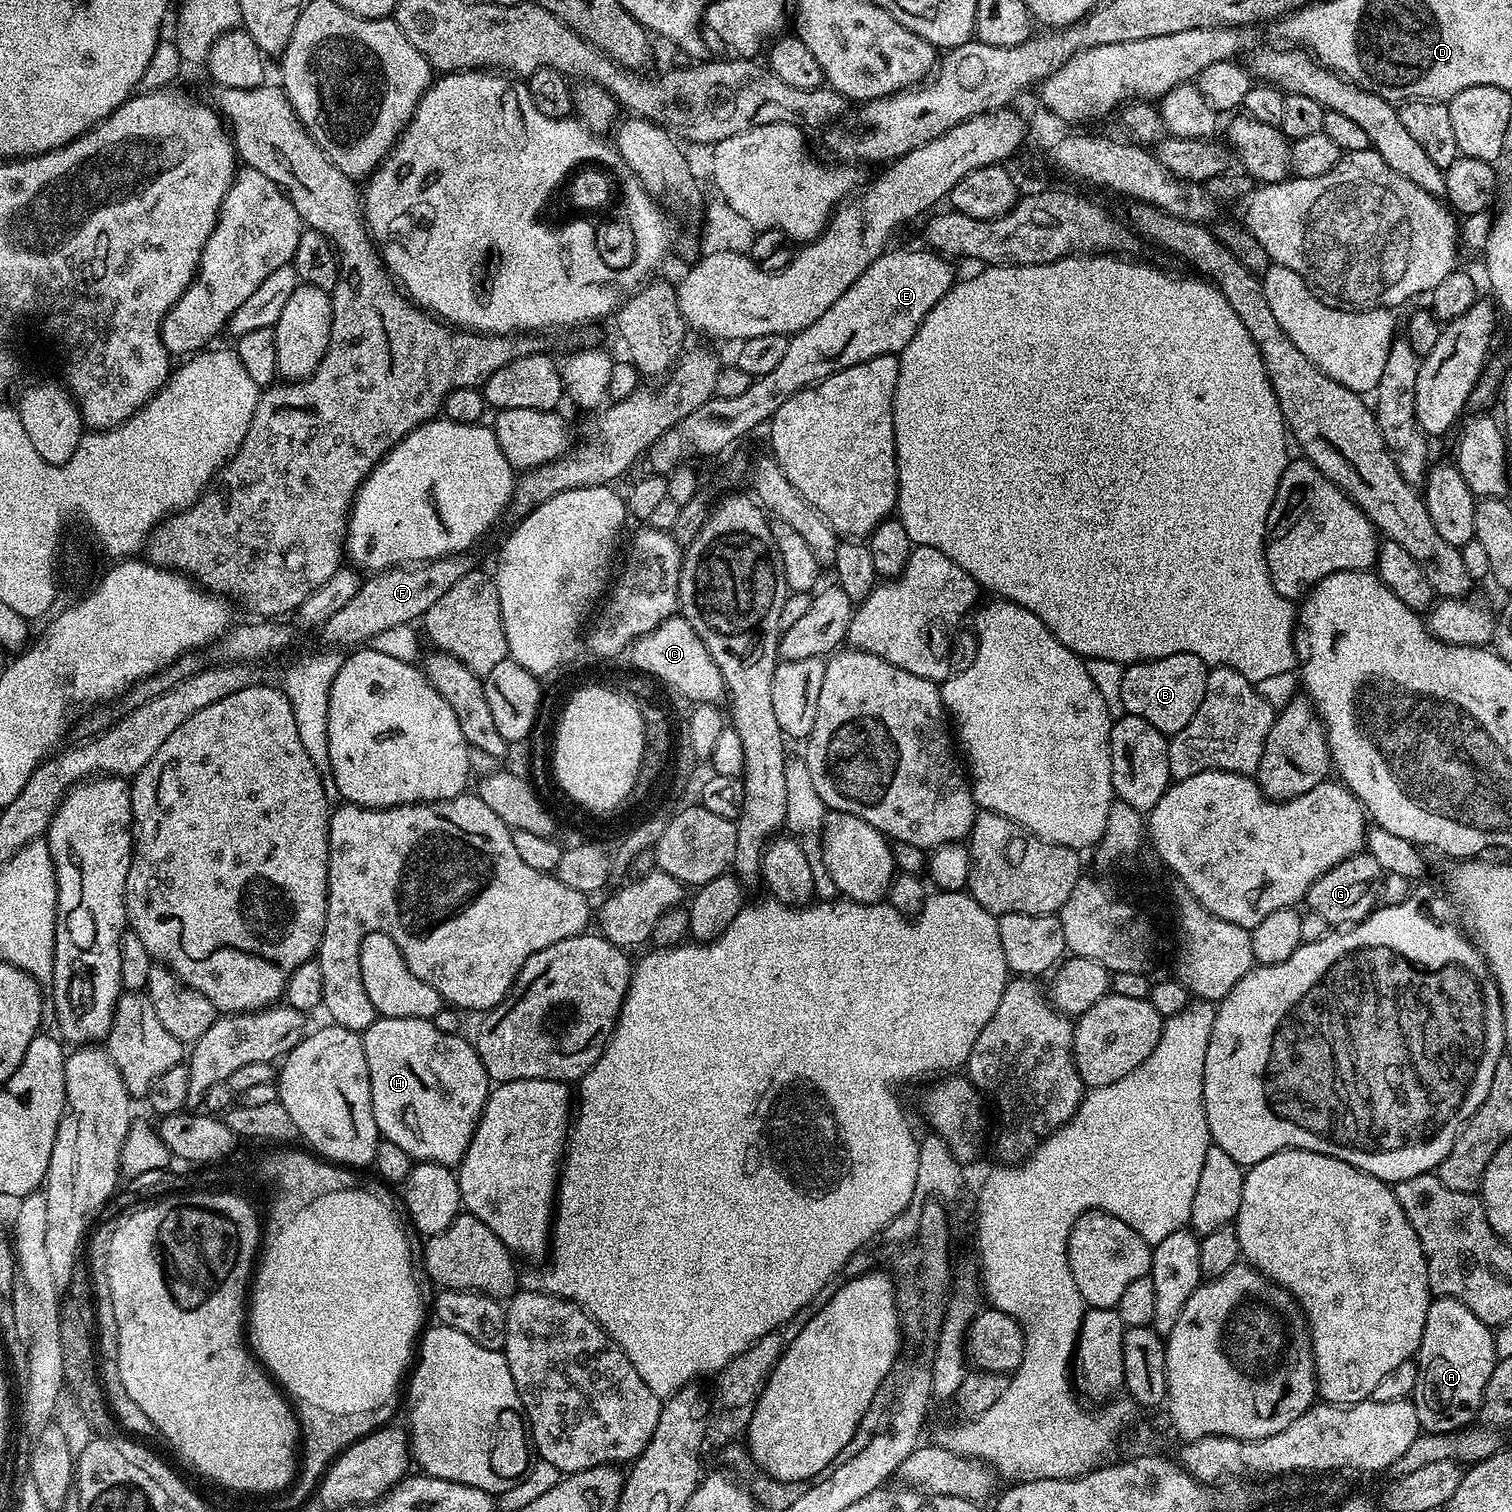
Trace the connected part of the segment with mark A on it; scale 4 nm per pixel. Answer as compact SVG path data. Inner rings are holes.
M1442 1296L1426 1310L1420 1350L1414 1357L1416 1385L1410 1399L1425 1432L1459 1432L1477 1419L1486 1382L1498 1363L1495 1335L1462 1302Z

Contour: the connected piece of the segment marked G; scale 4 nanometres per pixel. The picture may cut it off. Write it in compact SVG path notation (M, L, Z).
M1361 850L1338 862L1338 866L1326 870L1326 874L1313 882L1306 897L1307 911L1320 914L1329 926L1361 924L1378 907L1378 889L1381 883L1382 869L1378 866L1378 858L1374 858L1367 850Z

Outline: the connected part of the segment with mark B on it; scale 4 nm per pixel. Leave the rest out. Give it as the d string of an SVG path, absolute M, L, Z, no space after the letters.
M1189 652L1127 665L1122 674L1122 706L1125 713L1150 722L1154 730L1170 738L1175 732L1182 730L1182 726L1186 726L1186 722L1194 718L1194 710L1202 706L1202 694L1206 694L1209 671L1209 665L1204 664L1202 658Z

